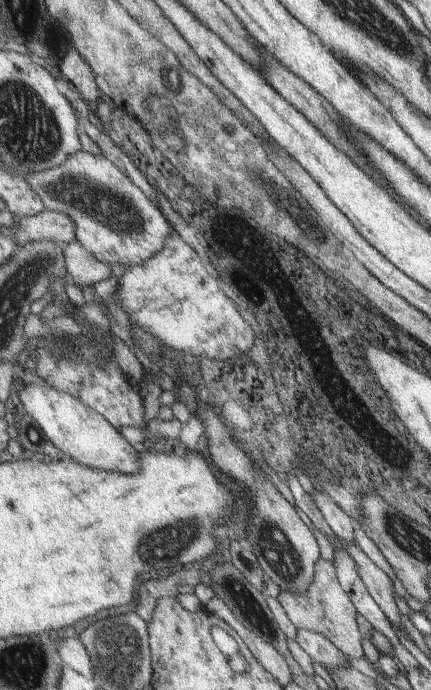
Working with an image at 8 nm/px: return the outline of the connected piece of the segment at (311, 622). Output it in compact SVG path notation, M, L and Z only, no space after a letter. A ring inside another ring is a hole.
M323 557L319 560L315 581L306 592L282 591L279 599L299 629L308 629L327 636L350 657L360 658L364 656L360 643L362 642L362 634L356 621L358 612L352 604L352 597L346 592L340 580L337 564L333 560Z

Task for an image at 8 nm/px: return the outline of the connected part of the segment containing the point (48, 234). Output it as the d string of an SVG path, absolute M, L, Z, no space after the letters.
M48 208L40 215L22 219L22 230L28 232L31 240L52 240L68 245L76 240L77 228L72 216Z

